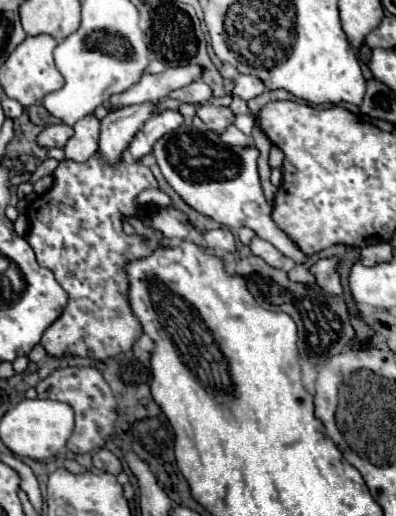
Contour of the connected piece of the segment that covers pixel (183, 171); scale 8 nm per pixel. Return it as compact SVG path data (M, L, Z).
M180 126L154 144L154 156L166 182L188 206L228 228L248 226L256 232L256 236L276 246L284 258L290 258L296 264L304 264L310 256L304 254L272 220L272 204L266 200L260 186L256 166L258 154L260 152L256 146L234 148L224 144L218 134L200 132L194 126Z

